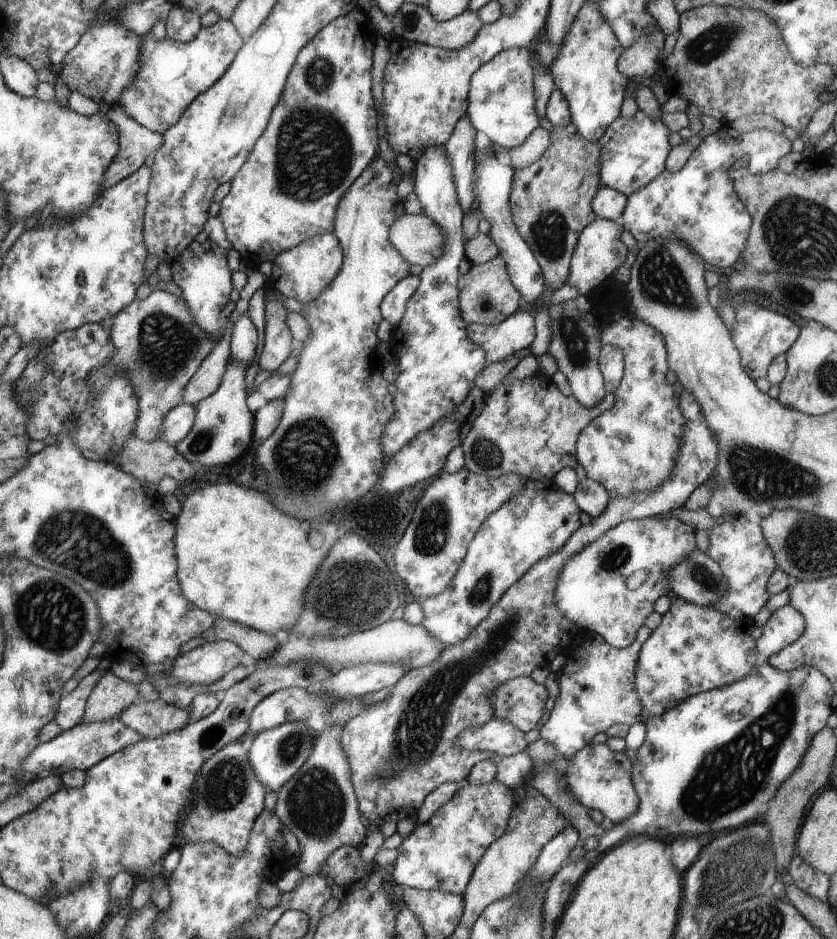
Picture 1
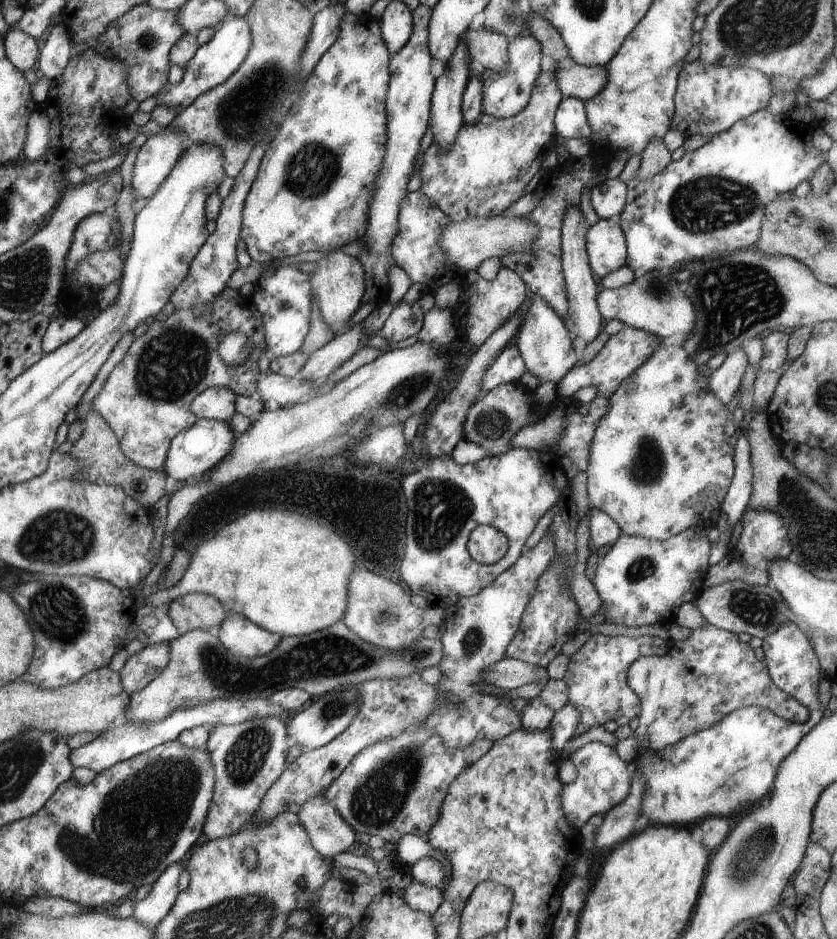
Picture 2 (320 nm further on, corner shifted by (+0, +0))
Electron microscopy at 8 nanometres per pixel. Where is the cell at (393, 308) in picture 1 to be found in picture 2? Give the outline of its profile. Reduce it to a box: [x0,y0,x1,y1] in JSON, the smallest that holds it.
[378,301,423,342]

